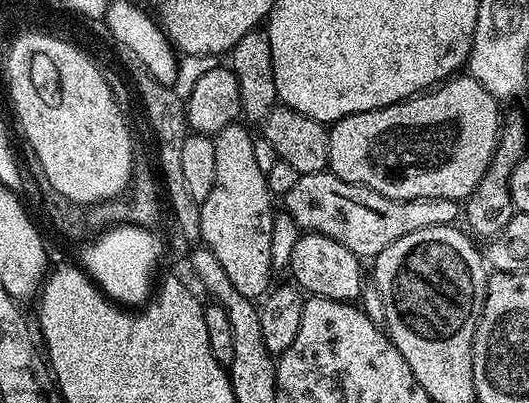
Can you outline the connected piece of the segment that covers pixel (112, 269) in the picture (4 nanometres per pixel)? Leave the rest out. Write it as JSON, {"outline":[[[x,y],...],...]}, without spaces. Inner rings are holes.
{"outline":[[[129,223],[108,227],[85,244],[80,267],[110,301],[124,306],[142,305],[152,293],[155,261],[163,252],[162,240],[153,233],[150,227]]]}

